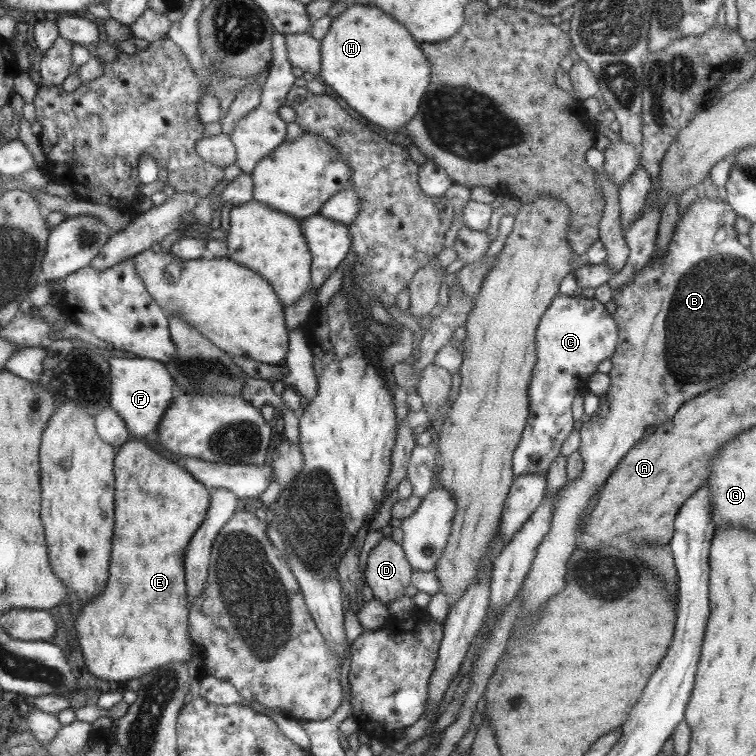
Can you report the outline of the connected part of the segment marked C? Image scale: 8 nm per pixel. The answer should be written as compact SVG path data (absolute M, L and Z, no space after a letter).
M557 294L543 316L536 329L536 365L532 371L531 384L528 385L529 417L520 442L512 454L512 474L521 476L525 474L543 474L553 458L559 454L559 446L563 444L565 436L573 430L571 420L571 402L581 384L579 376L589 376L597 372L597 364L608 360L616 351L619 343L616 319L612 317L611 308L582 296L565 296Z

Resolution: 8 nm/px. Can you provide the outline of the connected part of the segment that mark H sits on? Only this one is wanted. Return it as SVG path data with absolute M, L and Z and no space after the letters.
M349 4L341 14L331 19L327 32L320 40L320 71L318 73L321 76L322 83L329 86L337 96L343 98L351 109L356 110L359 114L365 115L365 118L368 118L369 122L373 122L374 125L381 126L382 129L390 132L399 130L401 126L405 126L415 116L420 102L423 100L424 93L428 90L427 56L420 49L420 44L417 44L417 40L409 34L408 29L402 23L398 23L392 15L381 12L381 9L375 5Z

